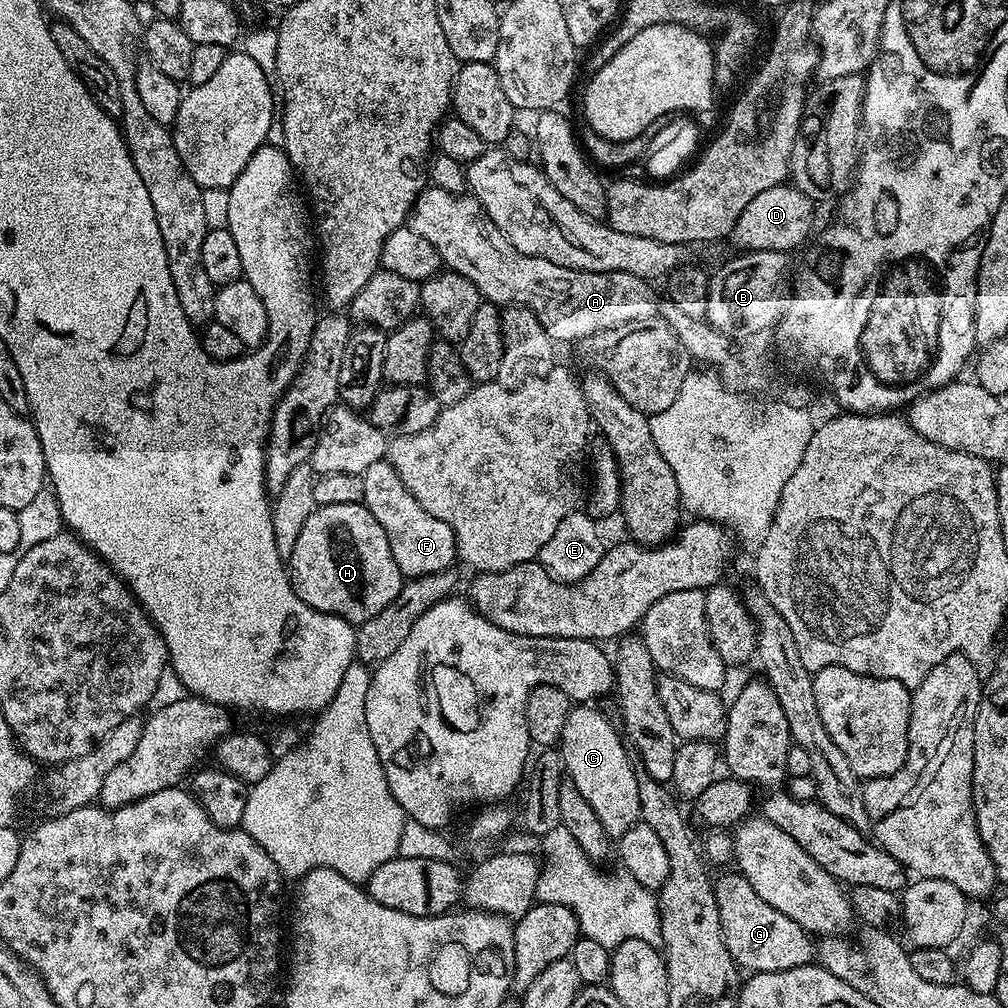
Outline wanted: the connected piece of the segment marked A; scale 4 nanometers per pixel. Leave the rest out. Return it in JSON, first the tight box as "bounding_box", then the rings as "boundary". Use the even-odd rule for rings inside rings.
{"bounding_box":[406,187,654,342],"boundary":[[[425,187],[416,197],[406,224],[415,230],[421,240],[430,242],[430,246],[438,250],[441,261],[451,271],[469,279],[487,303],[497,306],[521,304],[530,309],[538,322],[542,322],[542,330],[550,334],[553,342],[583,341],[595,332],[605,332],[607,328],[617,328],[623,324],[635,324],[653,315],[654,302],[652,306],[652,292],[648,289],[651,287],[645,281],[625,272],[579,272],[573,268],[558,266],[554,262],[546,262],[546,258],[522,254],[510,242],[510,238],[506,238],[506,234],[498,230],[483,205],[471,194],[453,194],[444,188]]]}

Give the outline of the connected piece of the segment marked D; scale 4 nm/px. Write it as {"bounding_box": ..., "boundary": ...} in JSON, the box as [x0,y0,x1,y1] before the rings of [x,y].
{"bounding_box":[730,184,812,254],"boundary":[[[783,184],[764,190],[743,210],[735,224],[730,237],[744,252],[781,254],[784,250],[792,250],[800,245],[812,228],[811,200],[791,185]]]}

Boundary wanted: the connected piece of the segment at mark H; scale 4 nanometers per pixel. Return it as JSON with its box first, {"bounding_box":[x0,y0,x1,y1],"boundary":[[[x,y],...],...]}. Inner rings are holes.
{"bounding_box":[290,502,406,626],"boundary":[[[362,502],[346,506],[317,506],[313,510],[290,557],[290,579],[292,589],[298,598],[302,598],[302,602],[306,602],[306,606],[340,616],[353,626],[364,624],[374,618],[374,614],[386,610],[386,606],[398,598],[400,589],[406,583],[406,578],[398,570],[398,562],[394,562],[394,554],[390,552],[386,530],[382,530],[378,518],[374,518],[374,514],[370,514]]]}

